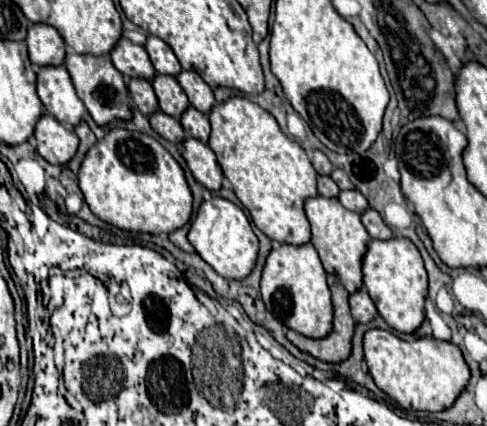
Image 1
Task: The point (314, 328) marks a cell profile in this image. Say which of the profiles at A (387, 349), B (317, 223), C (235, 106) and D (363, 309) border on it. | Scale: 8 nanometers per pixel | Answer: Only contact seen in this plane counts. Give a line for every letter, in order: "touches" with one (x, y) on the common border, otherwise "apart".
A: apart
B: touches (319, 257)
C: touches (291, 244)
D: apart

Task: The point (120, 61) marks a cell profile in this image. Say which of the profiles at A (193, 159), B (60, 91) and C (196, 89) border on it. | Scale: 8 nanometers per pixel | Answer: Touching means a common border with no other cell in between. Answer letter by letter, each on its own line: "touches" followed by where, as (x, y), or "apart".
A: apart
B: apart
C: apart

